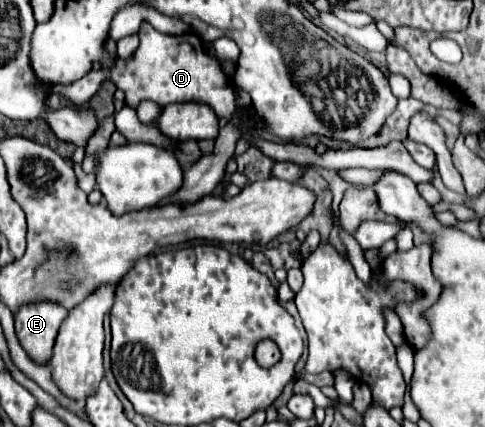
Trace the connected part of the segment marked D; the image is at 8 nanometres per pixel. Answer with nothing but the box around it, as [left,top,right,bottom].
[54,22,236,119]

